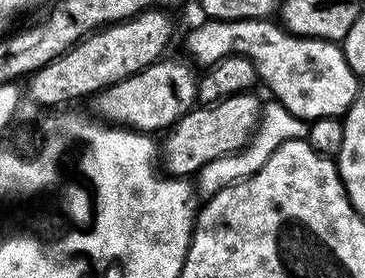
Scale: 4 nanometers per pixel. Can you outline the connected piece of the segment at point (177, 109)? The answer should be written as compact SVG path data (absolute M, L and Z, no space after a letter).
M161 58L145 71L126 77L95 96L96 111L101 120L112 125L129 128L137 133L163 132L171 128L182 113L193 110L197 102L198 75L187 62Z

